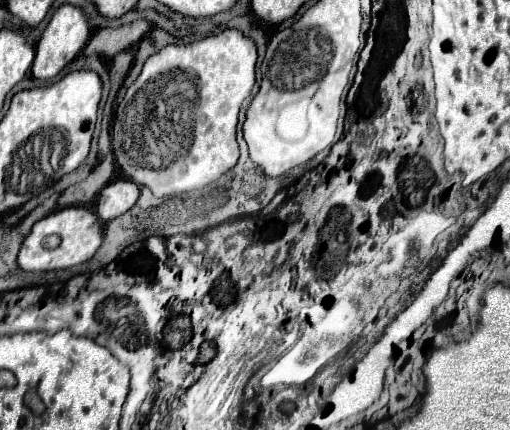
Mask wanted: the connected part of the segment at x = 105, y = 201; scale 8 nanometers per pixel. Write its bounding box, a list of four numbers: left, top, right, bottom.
[96,179,140,223]

